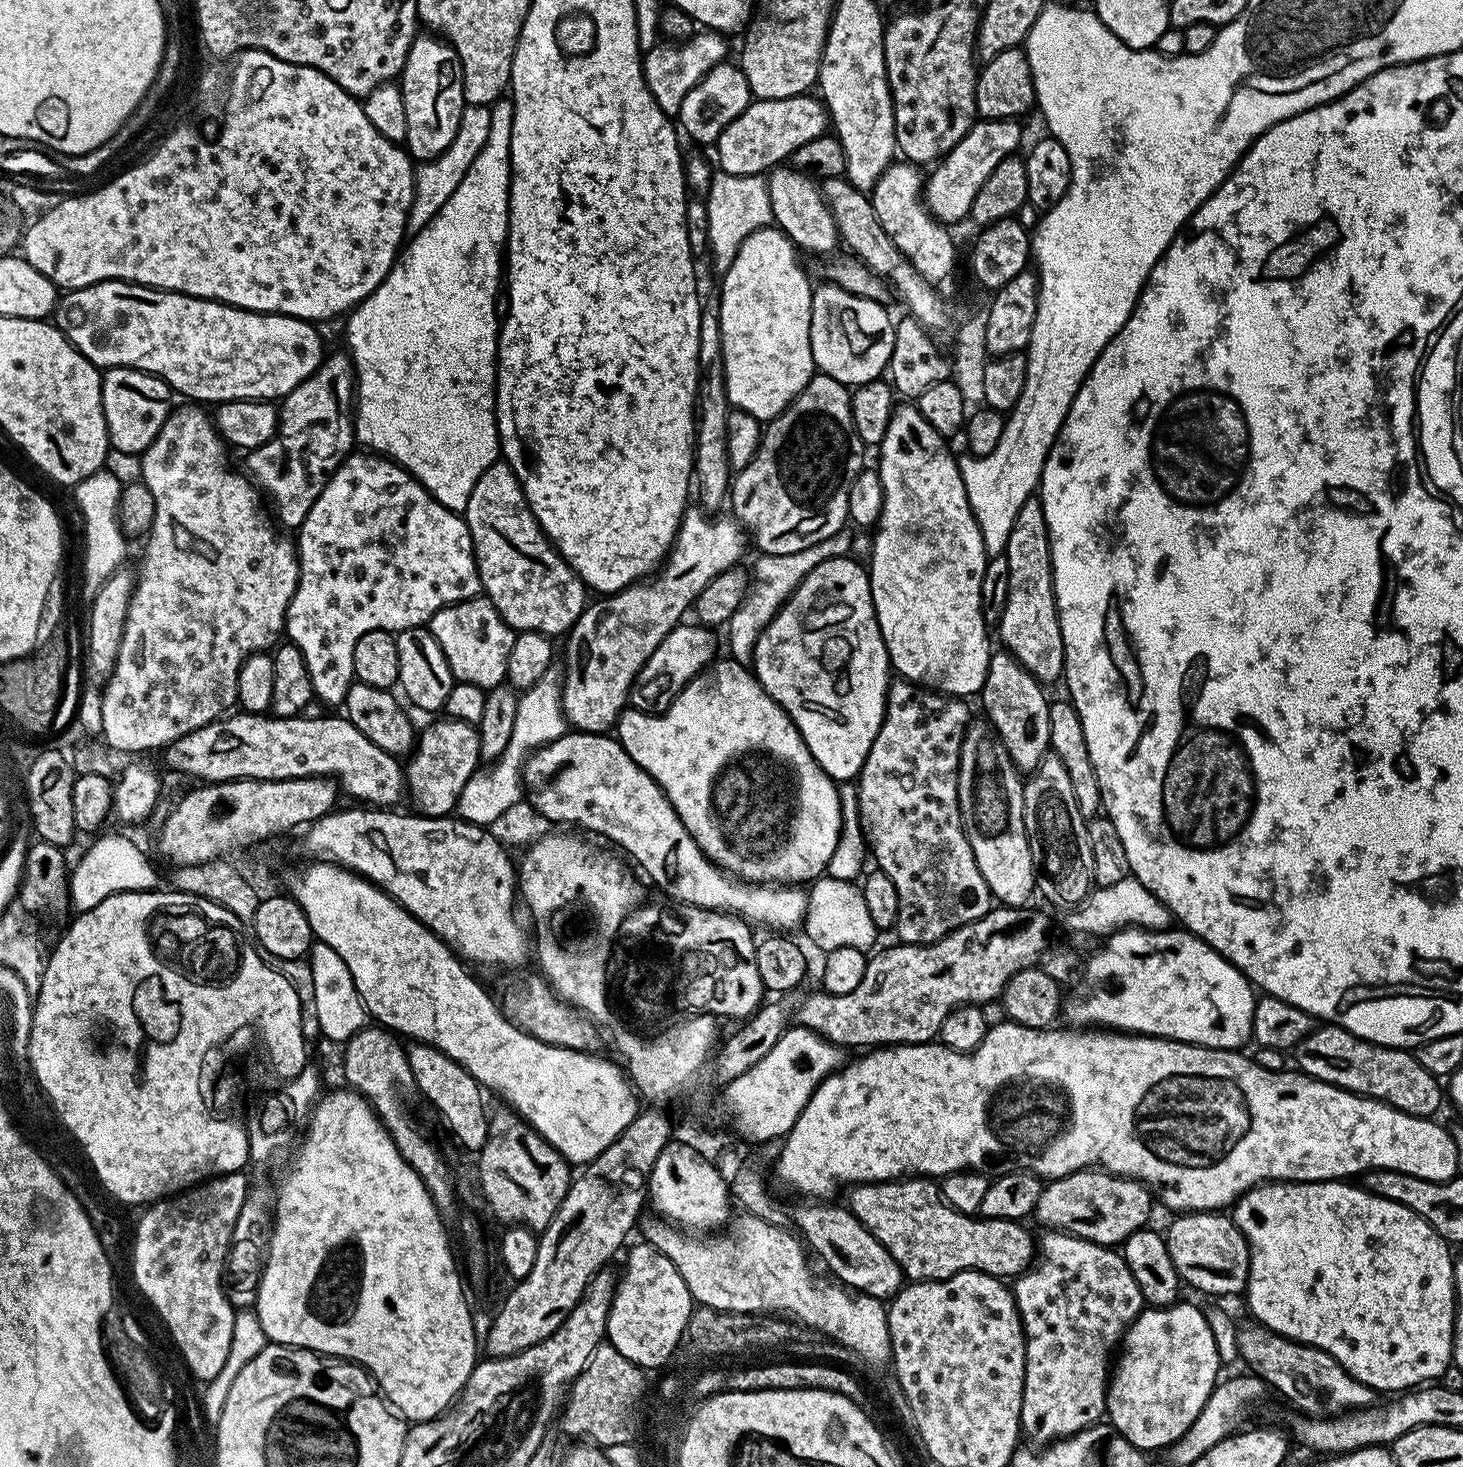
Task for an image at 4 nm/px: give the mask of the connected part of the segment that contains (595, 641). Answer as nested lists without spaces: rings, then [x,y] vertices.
[[[696,506],[689,507],[687,511],[685,511],[684,517],[680,520],[680,529],[678,530],[678,534],[676,535],[676,541],[672,543],[672,551],[668,553],[662,567],[659,569],[659,571],[655,573],[655,575],[653,575],[651,578],[645,578],[637,583],[629,584],[628,587],[625,588],[623,592],[614,592],[614,593],[605,595],[603,598],[596,598],[596,601],[594,601],[593,604],[591,601],[591,603],[589,603],[587,607],[585,607],[583,614],[580,615],[579,618],[576,619],[576,625],[572,627],[572,631],[567,633],[567,636],[566,636],[566,641],[568,640],[568,645],[566,645],[564,648],[564,668],[562,667],[562,687],[560,690],[560,707],[564,709],[564,719],[565,721],[567,721],[569,725],[571,725],[573,729],[575,729],[575,731],[607,733],[609,729],[611,729],[613,725],[615,725],[616,721],[620,719],[621,712],[625,711],[626,705],[629,703],[630,693],[632,690],[632,684],[634,681],[636,681],[637,674],[642,670],[642,666],[650,658],[650,654],[654,654],[654,650],[658,650],[658,646],[662,642],[662,638],[666,638],[666,634],[670,634],[672,631],[674,631],[674,629],[676,628],[676,625],[681,623],[681,621],[685,619],[684,611],[686,611],[687,608],[689,611],[689,609],[691,609],[693,605],[695,605],[696,599],[698,598],[698,594],[702,594],[702,590],[706,590],[706,586],[708,585],[710,581],[713,580],[713,578],[715,578],[718,574],[722,574],[723,572],[725,572],[727,568],[737,567],[737,565],[741,563],[740,555],[742,555],[744,552],[744,540],[746,544],[746,533],[743,527],[741,527],[741,525],[737,523],[735,519],[732,519],[732,518],[727,518],[728,520],[716,520],[716,519],[720,519],[720,518],[713,518],[711,515],[709,515],[709,513],[701,510],[699,507],[696,507]]]

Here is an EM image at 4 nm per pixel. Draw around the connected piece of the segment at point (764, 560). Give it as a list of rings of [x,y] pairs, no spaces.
[[[850,526],[840,528],[830,538],[815,543],[795,554],[758,556],[754,568],[750,570],[749,591],[738,610],[734,612],[728,623],[730,630],[731,657],[740,663],[749,663],[752,659],[753,646],[756,645],[762,630],[768,627],[770,621],[777,615],[781,605],[792,596],[794,590],[801,584],[814,567],[835,557],[848,556],[851,553],[855,529]]]

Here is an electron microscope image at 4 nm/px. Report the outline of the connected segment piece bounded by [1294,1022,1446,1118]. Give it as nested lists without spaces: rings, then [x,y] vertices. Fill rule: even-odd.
[[[1334,1022],[1317,1027],[1294,1049],[1295,1067],[1305,1076],[1313,1076],[1327,1084],[1381,1100],[1411,1116],[1435,1117],[1440,1103],[1445,1103],[1441,1081],[1430,1070],[1418,1066],[1415,1055],[1402,1048],[1387,1048],[1350,1034]]]

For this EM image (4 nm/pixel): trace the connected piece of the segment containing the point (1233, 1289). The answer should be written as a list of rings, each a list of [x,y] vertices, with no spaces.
[[[1189,1212],[1177,1215],[1165,1233],[1167,1250],[1181,1281],[1206,1294],[1234,1296],[1247,1291],[1248,1240],[1229,1215],[1222,1212]]]

